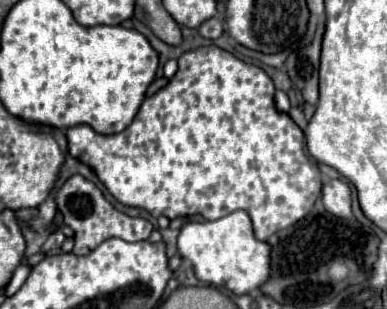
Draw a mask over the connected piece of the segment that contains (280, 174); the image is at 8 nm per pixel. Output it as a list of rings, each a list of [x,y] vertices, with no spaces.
[[[202,46],[178,58],[178,72],[154,96],[144,98],[132,124],[112,136],[102,136],[90,126],[68,128],[68,152],[90,166],[108,192],[124,206],[144,208],[154,218],[200,214],[218,220],[234,210],[248,212],[258,240],[266,240],[302,220],[320,198],[322,174],[304,152],[304,132],[274,106],[274,84],[268,74],[250,66],[218,46]]]

